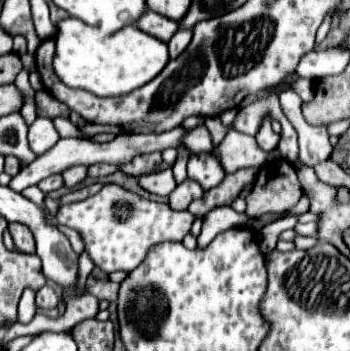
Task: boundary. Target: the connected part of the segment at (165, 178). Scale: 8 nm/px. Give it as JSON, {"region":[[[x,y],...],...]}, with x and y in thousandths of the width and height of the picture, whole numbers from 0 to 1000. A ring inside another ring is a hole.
{"region":[[[471,481],[460,493],[426,493],[426,499],[403,499],[391,510],[391,521],[437,550],[437,556],[454,556],[454,561],[483,561],[483,550],[500,538],[500,516],[494,516],[494,493],[489,481]]]}

